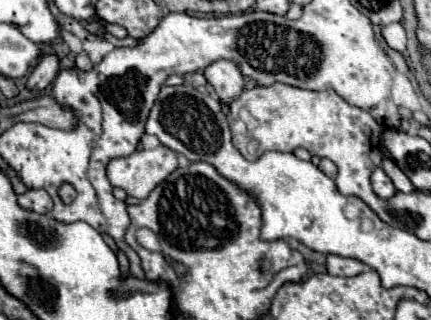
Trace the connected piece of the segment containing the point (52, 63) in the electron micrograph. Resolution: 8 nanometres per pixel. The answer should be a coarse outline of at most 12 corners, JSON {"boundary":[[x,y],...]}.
{"boundary":[[42,54],[26,86],[44,90],[58,74],[58,56]]}

